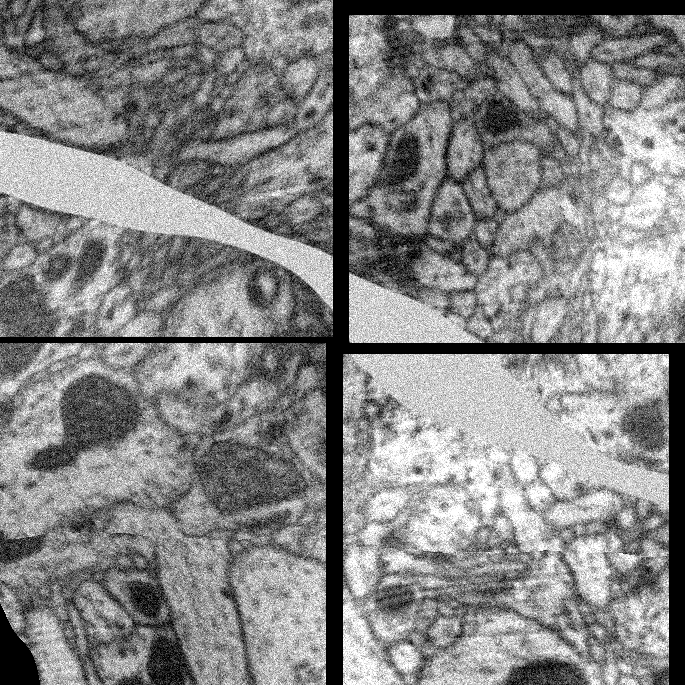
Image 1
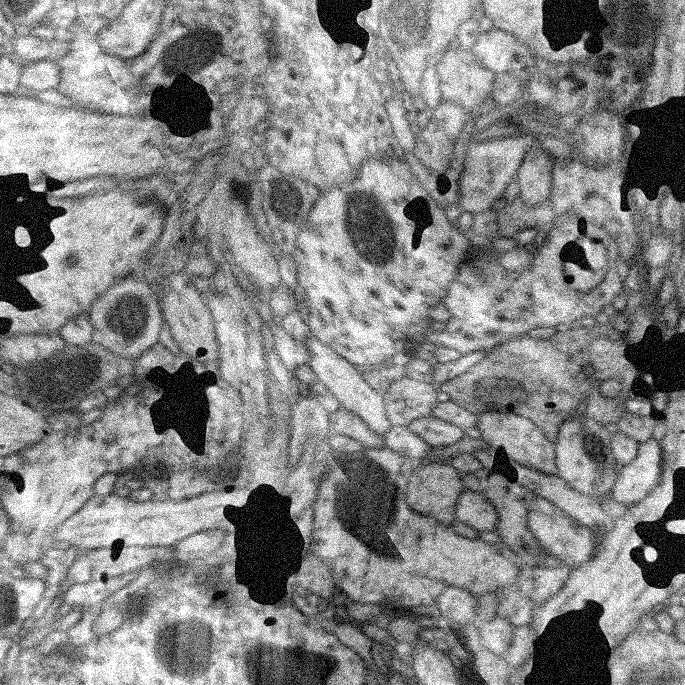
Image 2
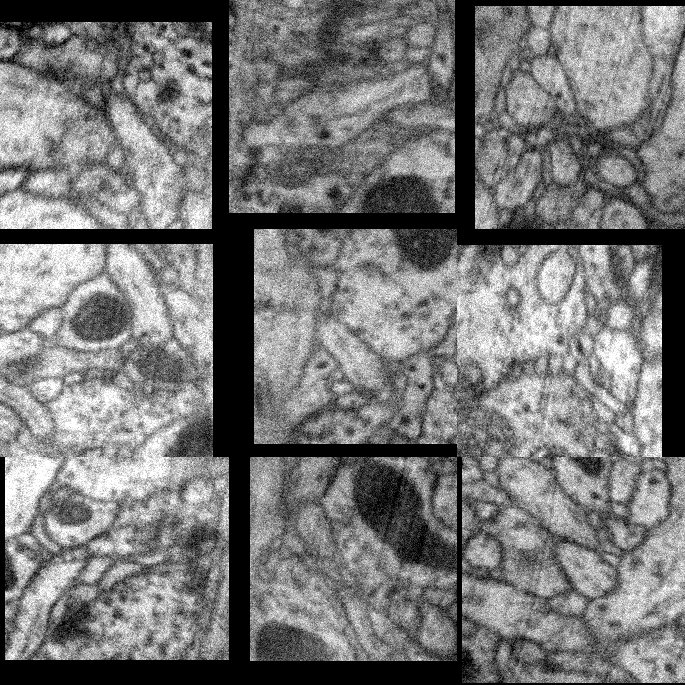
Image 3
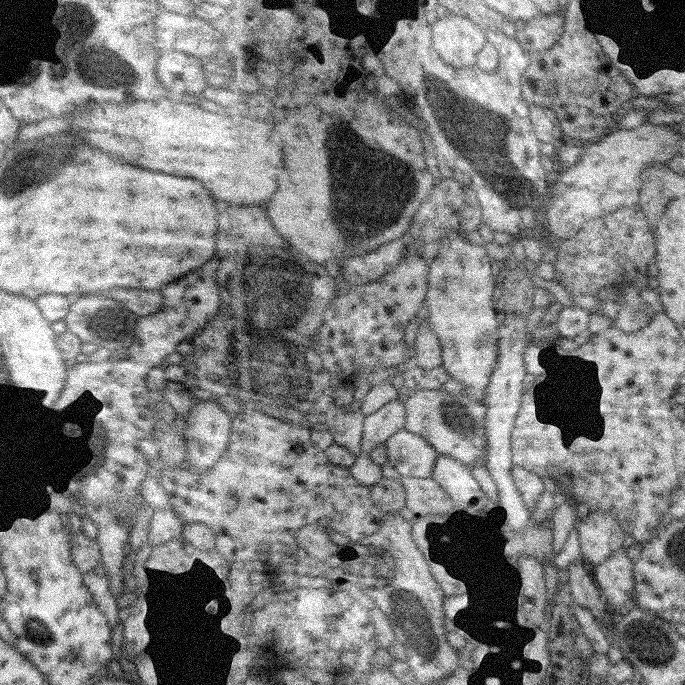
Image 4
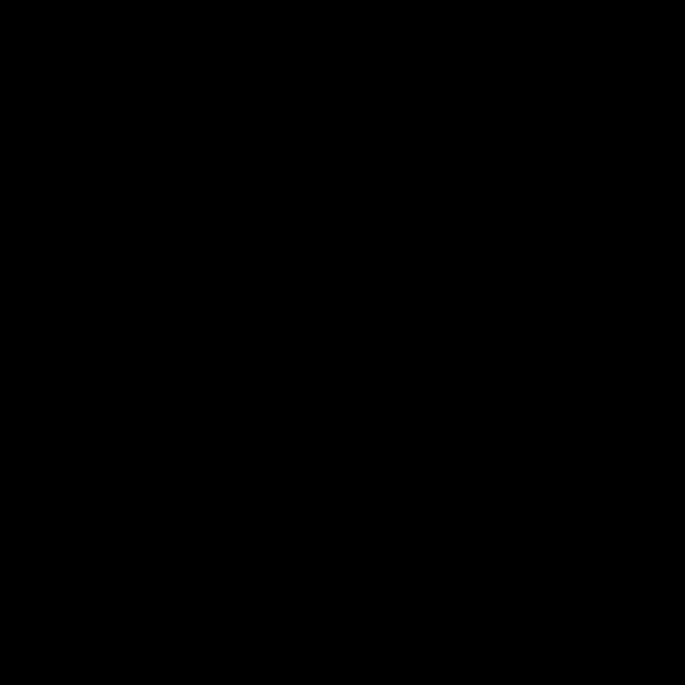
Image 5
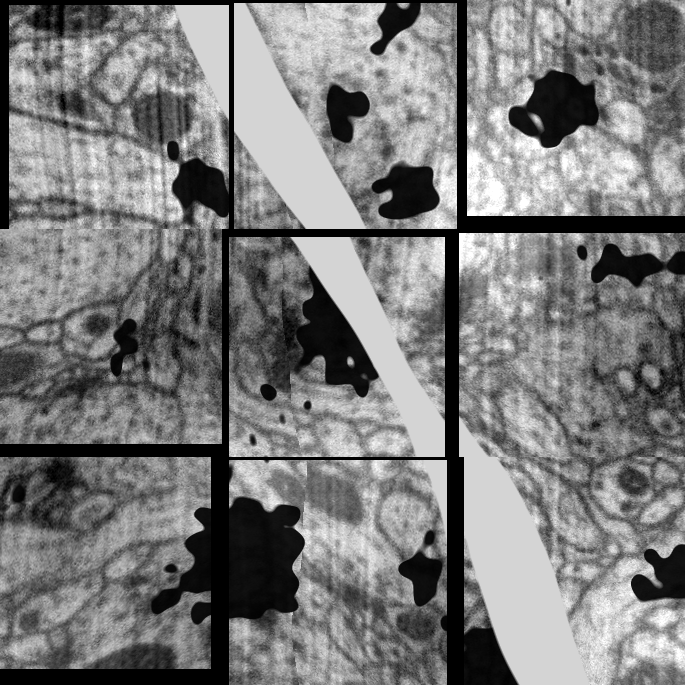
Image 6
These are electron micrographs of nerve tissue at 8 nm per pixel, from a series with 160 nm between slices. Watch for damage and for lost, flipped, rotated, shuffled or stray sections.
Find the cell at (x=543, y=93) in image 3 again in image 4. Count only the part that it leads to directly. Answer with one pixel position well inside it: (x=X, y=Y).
(x=457, y=40)

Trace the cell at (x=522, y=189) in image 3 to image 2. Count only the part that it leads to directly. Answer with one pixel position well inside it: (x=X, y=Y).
(x=489, y=169)

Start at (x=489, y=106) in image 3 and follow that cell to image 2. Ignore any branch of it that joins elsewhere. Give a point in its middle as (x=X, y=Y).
(x=422, y=16)

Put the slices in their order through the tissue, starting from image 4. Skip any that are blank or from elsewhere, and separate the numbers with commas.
4, 1, 6, 2, 3

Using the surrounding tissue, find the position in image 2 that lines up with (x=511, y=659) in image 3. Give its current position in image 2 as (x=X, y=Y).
(x=497, y=630)

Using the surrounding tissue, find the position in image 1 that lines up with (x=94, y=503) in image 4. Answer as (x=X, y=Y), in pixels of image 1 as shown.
(x=586, y=576)

